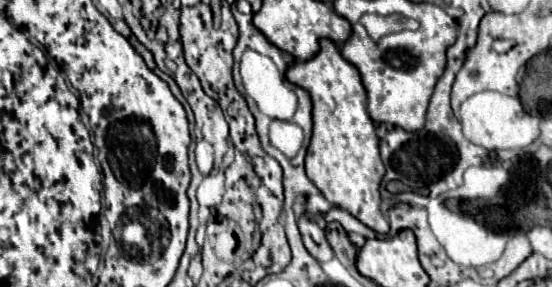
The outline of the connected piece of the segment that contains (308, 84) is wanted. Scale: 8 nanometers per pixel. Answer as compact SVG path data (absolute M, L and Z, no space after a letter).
M320 39L320 51L308 59L308 61L298 61L286 71L286 79L310 93L314 111L314 133L308 145L308 155L306 155L306 175L310 181L322 191L322 195L336 207L348 211L354 215L358 221L362 221L366 227L370 227L376 233L388 233L388 221L380 211L380 181L384 177L384 165L378 153L378 137L376 137L376 127L366 111L366 89L362 85L360 73L352 63L348 63L338 47L330 39Z

